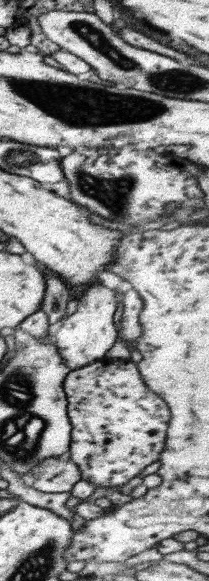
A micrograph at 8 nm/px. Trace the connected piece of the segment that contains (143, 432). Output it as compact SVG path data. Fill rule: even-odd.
M105 357L71 370L63 389L72 425L67 456L80 469L81 480L120 489L158 460L166 441L169 407L147 389L135 363Z

